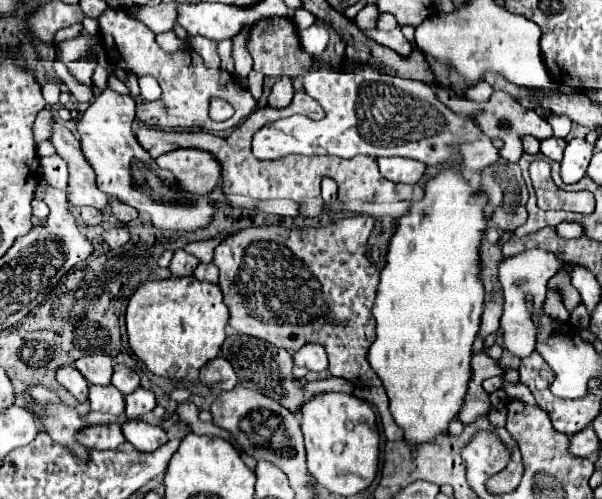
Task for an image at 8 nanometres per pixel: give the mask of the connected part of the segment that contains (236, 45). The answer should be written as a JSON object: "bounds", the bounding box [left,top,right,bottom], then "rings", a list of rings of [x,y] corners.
{"bounds":[233,31,251,79],"rings":[[[241,31],[237,37],[233,37],[233,59],[235,59],[235,75],[239,75],[241,79],[247,79],[247,75],[251,73],[251,55],[245,49],[245,39],[247,39],[247,31]]]}

